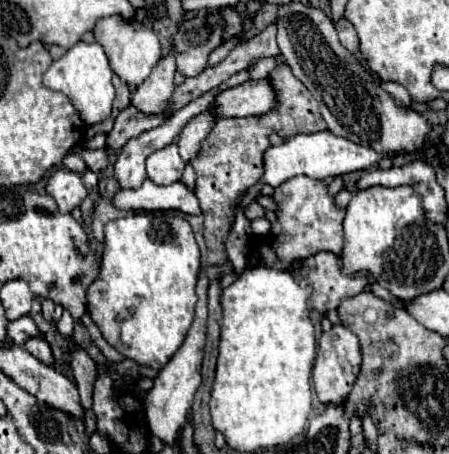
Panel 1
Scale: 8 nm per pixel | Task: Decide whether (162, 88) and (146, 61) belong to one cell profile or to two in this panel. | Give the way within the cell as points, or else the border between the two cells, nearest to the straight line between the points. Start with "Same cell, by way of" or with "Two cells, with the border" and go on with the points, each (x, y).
Two cells, with the border (133, 92), (136, 92), (137, 88), (150, 76), (154, 67), (163, 59), (164, 53)

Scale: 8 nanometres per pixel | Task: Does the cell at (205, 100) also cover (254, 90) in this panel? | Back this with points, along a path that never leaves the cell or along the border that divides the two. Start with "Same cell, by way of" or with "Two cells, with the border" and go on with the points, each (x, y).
Two cells, with the border (209, 110), (209, 106), (214, 102), (215, 96), (220, 91), (236, 87), (236, 85), (245, 83), (251, 78)

